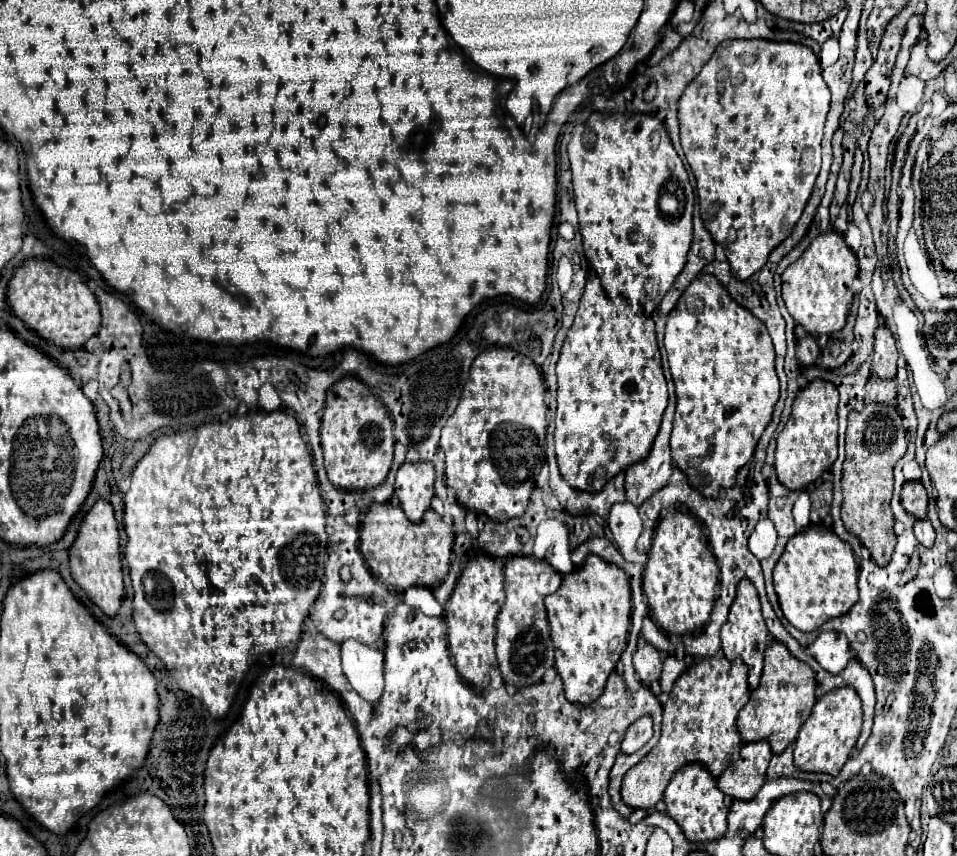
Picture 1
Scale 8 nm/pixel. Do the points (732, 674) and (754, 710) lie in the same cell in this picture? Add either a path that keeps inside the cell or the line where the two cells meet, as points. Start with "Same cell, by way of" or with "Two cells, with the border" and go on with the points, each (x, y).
Two cells, with the border (743, 743), (742, 737), (738, 732), (737, 719), (740, 710), (748, 703), (751, 689)

